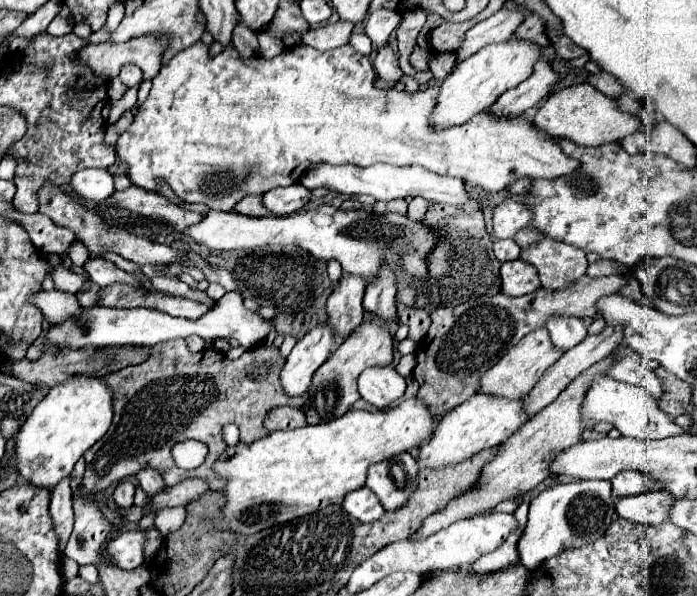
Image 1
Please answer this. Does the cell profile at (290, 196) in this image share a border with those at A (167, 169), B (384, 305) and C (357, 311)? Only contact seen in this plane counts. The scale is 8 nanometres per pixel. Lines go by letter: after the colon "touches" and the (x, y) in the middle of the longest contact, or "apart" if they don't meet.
A: touches (280, 187)
B: apart
C: apart

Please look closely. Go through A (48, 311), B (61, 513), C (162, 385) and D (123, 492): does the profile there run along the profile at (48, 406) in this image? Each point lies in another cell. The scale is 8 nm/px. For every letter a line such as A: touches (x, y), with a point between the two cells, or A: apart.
A: apart
B: touches (59, 482)
C: touches (112, 414)
D: apart

